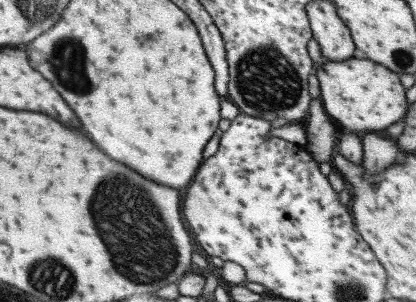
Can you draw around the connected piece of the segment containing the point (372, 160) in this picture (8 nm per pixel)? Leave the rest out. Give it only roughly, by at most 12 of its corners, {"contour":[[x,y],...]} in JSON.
{"contour":[[386,134],[363,136],[363,168],[383,172],[398,146]]}

